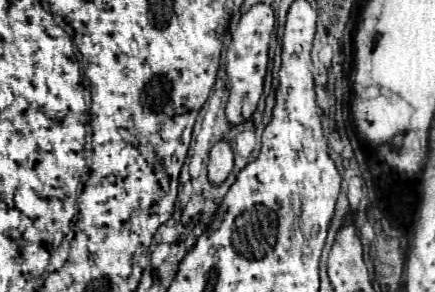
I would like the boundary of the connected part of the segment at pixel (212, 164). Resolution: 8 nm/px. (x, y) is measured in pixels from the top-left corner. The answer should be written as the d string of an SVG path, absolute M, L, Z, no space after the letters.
M220 140L210 150L208 160L208 180L212 184L222 184L222 180L228 178L228 174L234 168L234 152L228 140Z

